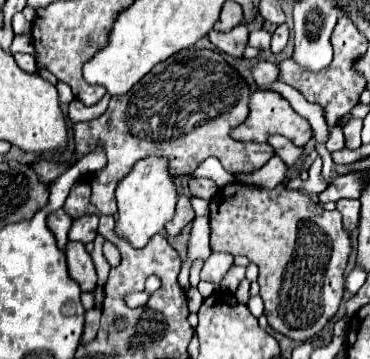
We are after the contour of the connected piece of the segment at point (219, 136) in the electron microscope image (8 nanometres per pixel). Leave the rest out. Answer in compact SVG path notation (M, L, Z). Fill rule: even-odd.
M188 48L172 54L168 60L154 66L138 84L122 98L110 100L108 110L90 122L74 124L74 156L82 158L98 144L104 146L108 164L90 174L92 204L100 214L114 216L114 188L134 166L136 160L156 154L176 160L176 176L192 174L208 156L216 156L222 166L236 172L252 172L264 166L276 152L270 144L236 142L230 132L248 116L250 86L246 80L214 50Z

